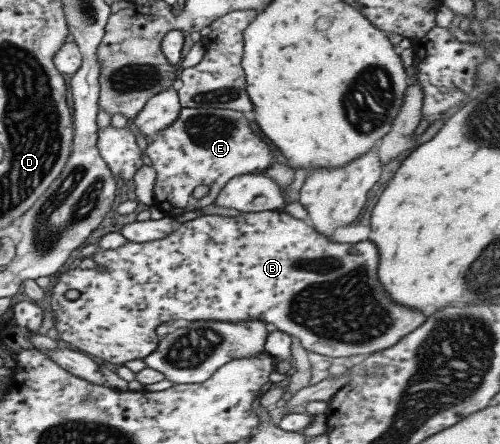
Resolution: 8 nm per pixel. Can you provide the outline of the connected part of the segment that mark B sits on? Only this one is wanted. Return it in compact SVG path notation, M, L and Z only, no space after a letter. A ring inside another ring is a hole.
M280 209L264 212L242 212L238 216L200 216L186 223L178 223L172 233L168 233L164 238L152 240L150 242L130 242L116 250L98 250L92 256L99 268L80 269L74 265L58 276L58 282L54 284L52 295L47 296L47 303L52 307L52 316L56 320L56 330L64 342L78 348L78 351L86 353L88 356L96 356L113 364L124 365L130 360L144 360L149 354L159 346L156 327L160 324L170 324L173 320L218 320L240 324L248 320L262 320L265 324L274 324L276 328L290 336L300 339L302 347L306 351L324 354L332 358L345 356L350 358L354 354L372 354L376 350L384 350L394 346L402 336L410 334L414 328L418 328L424 322L422 312L414 312L410 308L400 308L392 304L392 300L386 296L384 288L380 286L376 278L376 266L378 266L378 252L376 246L370 241L358 242L357 244L342 244L340 242L330 242L329 238L318 233L312 225L304 220L294 218L290 214ZM77 290L80 296L76 299L66 298L66 292Z

